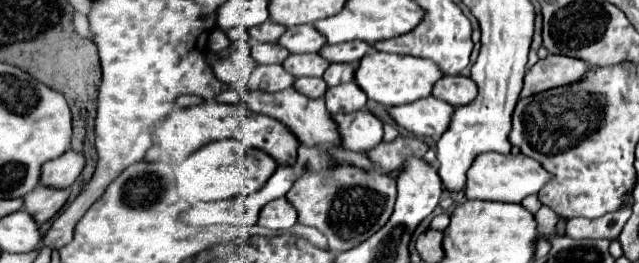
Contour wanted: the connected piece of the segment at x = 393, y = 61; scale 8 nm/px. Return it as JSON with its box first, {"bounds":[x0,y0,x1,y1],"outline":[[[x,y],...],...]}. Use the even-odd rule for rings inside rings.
{"bounds":[355,50,443,106],"outline":[[[371,50],[365,58],[361,58],[359,68],[355,72],[355,82],[365,90],[365,94],[385,106],[401,106],[431,96],[431,90],[439,78],[443,78],[443,72],[433,60],[403,54],[387,54],[377,50]]]}

